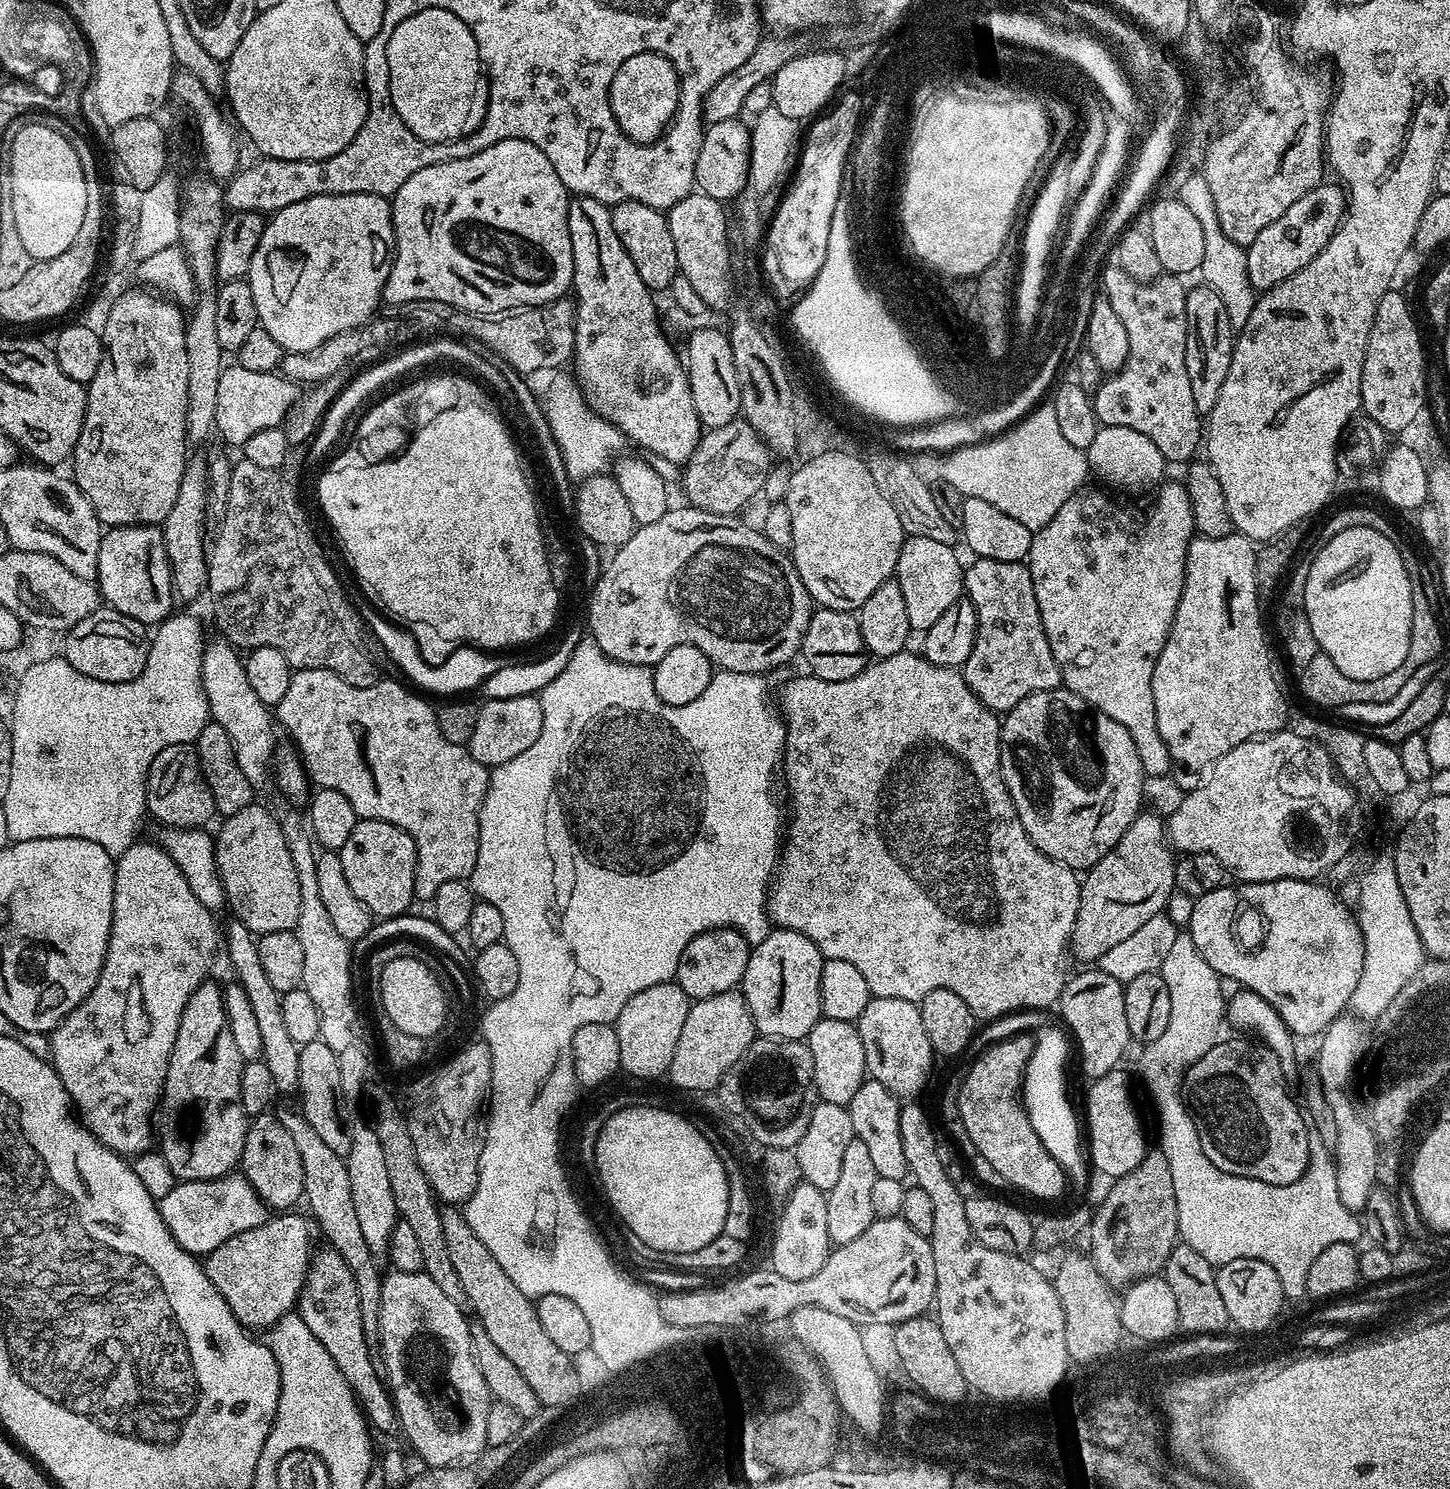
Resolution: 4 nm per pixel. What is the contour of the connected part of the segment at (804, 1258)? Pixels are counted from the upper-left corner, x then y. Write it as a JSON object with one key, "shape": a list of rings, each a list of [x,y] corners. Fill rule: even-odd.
{"shape":[[[807,1182],[798,1183],[788,1198],[784,1200],[782,1204],[784,1213],[780,1216],[780,1225],[776,1228],[776,1237],[772,1240],[772,1261],[770,1261],[770,1267],[777,1271],[782,1278],[805,1280],[818,1274],[818,1270],[822,1270],[830,1251],[827,1232],[827,1200],[825,1192],[818,1190],[818,1186]]]}

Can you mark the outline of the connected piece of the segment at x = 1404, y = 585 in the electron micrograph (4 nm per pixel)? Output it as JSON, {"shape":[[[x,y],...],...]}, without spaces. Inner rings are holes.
{"shape":[[[1339,530],[1332,532],[1332,537],[1316,552],[1316,557],[1311,557],[1306,574],[1306,590],[1304,591],[1304,612],[1308,616],[1310,626],[1314,630],[1314,638],[1319,651],[1325,652],[1330,658],[1334,658],[1334,666],[1342,670],[1355,680],[1377,680],[1382,674],[1390,674],[1392,668],[1400,665],[1400,660],[1406,658],[1408,649],[1408,637],[1410,635],[1410,607],[1408,568],[1396,568],[1396,555],[1400,552],[1388,552],[1388,544],[1380,544],[1380,532],[1376,536],[1344,536]]]}

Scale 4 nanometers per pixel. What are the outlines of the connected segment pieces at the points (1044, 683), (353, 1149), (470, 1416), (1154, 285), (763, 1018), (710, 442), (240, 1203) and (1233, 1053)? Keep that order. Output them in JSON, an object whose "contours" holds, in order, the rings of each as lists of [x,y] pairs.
{"contours":[[[[979,558],[971,562],[973,564],[969,568],[967,565],[963,569],[964,592],[976,611],[976,637],[974,650],[962,666],[964,681],[987,708],[997,714],[1006,714],[1030,694],[1049,692],[1052,688],[1061,687],[1060,668],[1052,657],[1050,642],[1042,626],[1038,598],[1034,598],[1034,582],[1030,578],[1027,563],[1015,564]]],[[[294,816],[283,817],[281,821],[287,846],[290,848],[291,858],[294,861],[295,874],[298,875],[299,894],[301,905],[299,907],[296,933],[302,942],[302,954],[305,955],[303,963],[301,987],[307,990],[310,998],[318,1007],[320,1037],[339,1058],[339,1082],[342,1086],[342,1098],[348,1108],[341,1109],[340,1116],[344,1128],[350,1134],[350,1150],[344,1157],[350,1192],[354,1204],[354,1211],[367,1242],[368,1250],[372,1255],[383,1255],[387,1251],[390,1234],[396,1221],[399,1220],[397,1204],[390,1187],[390,1178],[384,1161],[384,1153],[376,1129],[369,1119],[364,1118],[360,1108],[362,1084],[366,1083],[372,1072],[372,1046],[366,1038],[372,1034],[368,1021],[358,1010],[352,990],[352,950],[349,941],[342,938],[323,908],[322,898],[318,895],[318,878],[316,864],[316,850],[310,841],[305,829],[298,824]]],[[[392,1270],[389,1273],[381,1282],[380,1354],[384,1362],[383,1375],[392,1403],[396,1405],[399,1431],[404,1431],[409,1446],[425,1460],[424,1464],[429,1469],[471,1461],[474,1454],[480,1454],[486,1448],[486,1414],[490,1393],[486,1378],[482,1378],[476,1354],[472,1351],[469,1317],[461,1305],[442,1294],[438,1282],[434,1282],[427,1272]]],[[[1112,262],[1103,269],[1102,288],[1110,306],[1114,306],[1122,326],[1126,326],[1129,350],[1126,362],[1119,370],[1111,373],[1092,396],[1092,405],[1097,421],[1106,427],[1126,426],[1144,434],[1164,455],[1165,461],[1188,462],[1197,455],[1196,447],[1202,444],[1202,413],[1194,406],[1194,394],[1190,391],[1190,374],[1186,374],[1186,288],[1177,277],[1161,274],[1151,282],[1135,280],[1120,265]]],[[[776,928],[769,931],[767,938],[755,945],[748,953],[748,965],[742,981],[744,1000],[756,1023],[756,1031],[761,1037],[774,1036],[777,1040],[804,1040],[810,1030],[822,1018],[820,1010],[820,983],[822,982],[822,966],[825,957],[806,938],[806,934],[798,934],[789,928]]],[[[737,418],[726,422],[726,426],[707,429],[701,435],[694,454],[683,465],[682,478],[684,474],[684,496],[689,505],[694,508],[701,508],[707,512],[717,512],[722,517],[727,517],[728,512],[739,513],[761,491],[764,479],[768,476],[768,460],[770,453],[768,448],[760,439],[760,435],[749,426],[748,421]]],[[[243,1174],[219,1176],[213,1180],[181,1180],[169,1192],[163,1193],[159,1197],[158,1207],[168,1233],[196,1258],[207,1257],[208,1253],[214,1251],[218,1246],[222,1246],[222,1242],[242,1234],[246,1230],[254,1230],[270,1216],[264,1201],[252,1189]]],[[[1248,1038],[1240,1039],[1244,1040],[1221,1039],[1213,1048],[1206,1050],[1206,1054],[1184,1075],[1183,1091],[1186,1093],[1188,1110],[1192,1113],[1192,1117],[1196,1123],[1198,1138],[1202,1142],[1202,1150],[1206,1154],[1206,1158],[1210,1158],[1210,1162],[1214,1162],[1214,1166],[1218,1166],[1218,1170],[1226,1170],[1226,1174],[1238,1174],[1239,1176],[1254,1178],[1258,1182],[1266,1182],[1267,1184],[1293,1184],[1304,1177],[1304,1173],[1308,1170],[1308,1161],[1310,1159],[1310,1148],[1308,1152],[1310,1128],[1306,1123],[1305,1113],[1302,1111],[1299,1103],[1296,1105],[1292,1101],[1292,1096],[1288,1093],[1289,1085],[1285,1081],[1284,1075],[1282,1074],[1282,1066],[1278,1062],[1275,1054],[1265,1044],[1253,1042]]]]}

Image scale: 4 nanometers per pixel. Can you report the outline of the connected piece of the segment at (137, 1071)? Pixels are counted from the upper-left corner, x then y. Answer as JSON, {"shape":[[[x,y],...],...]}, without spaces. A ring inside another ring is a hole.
{"shape":[[[132,843],[114,864],[116,873],[114,874],[112,929],[110,930],[106,958],[98,982],[94,986],[94,990],[90,990],[90,994],[86,999],[61,1024],[53,1028],[48,1036],[50,1063],[56,1069],[58,1078],[62,1078],[62,1086],[66,1086],[68,1097],[72,1100],[79,1119],[92,1135],[98,1137],[107,1148],[120,1153],[121,1157],[124,1158],[143,1156],[151,1149],[148,1148],[151,1144],[153,1147],[152,1111],[155,1108],[157,1111],[164,1095],[164,1079],[170,1062],[170,1054],[174,1050],[174,1038],[178,1034],[178,1022],[182,1018],[182,1010],[186,1006],[190,994],[194,994],[196,987],[202,983],[202,978],[207,977],[204,975],[208,972],[208,959],[216,952],[216,924],[212,921],[212,918],[214,918],[213,913],[206,906],[202,906],[202,903],[198,902],[197,898],[194,898],[194,893],[190,890],[186,878],[183,877],[182,870],[168,857],[159,843],[140,843]]]}

